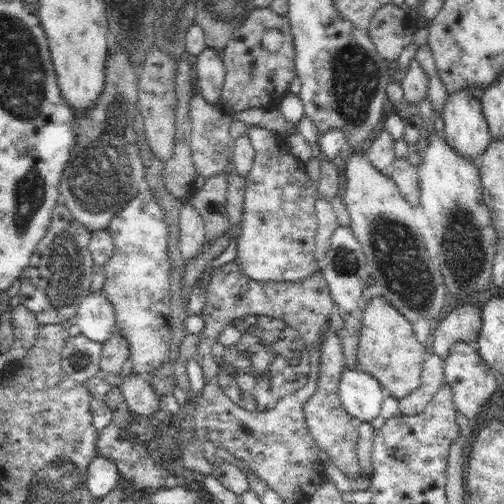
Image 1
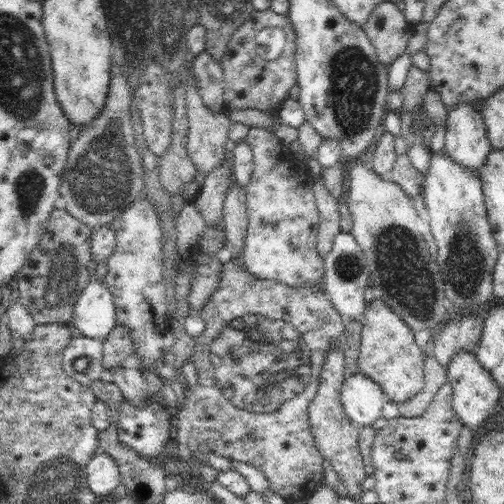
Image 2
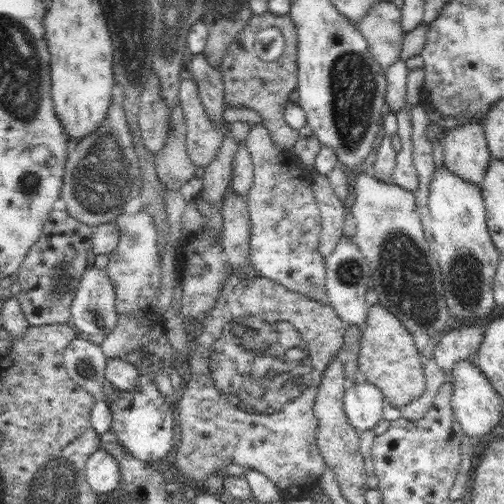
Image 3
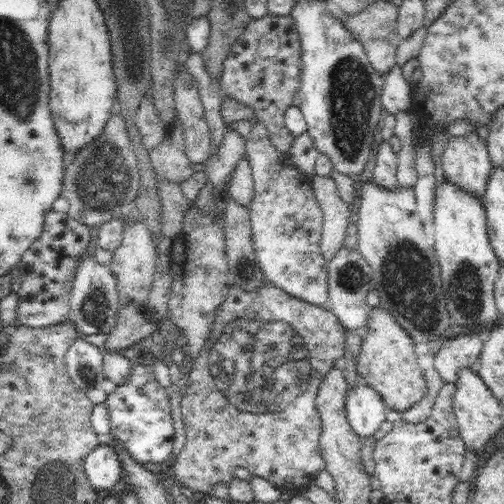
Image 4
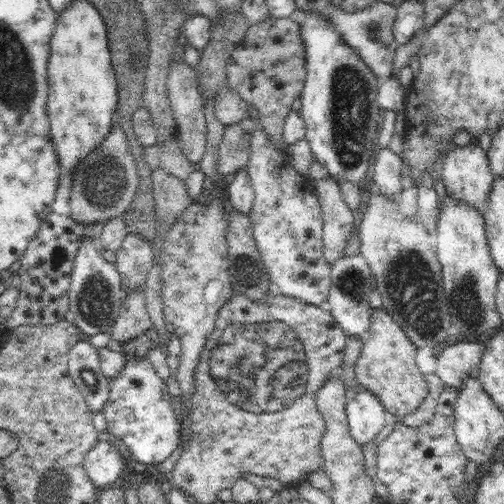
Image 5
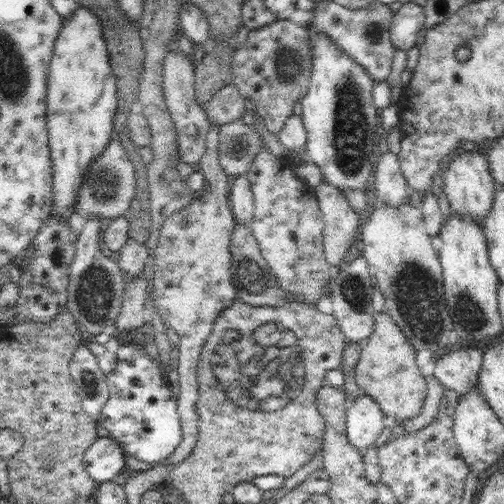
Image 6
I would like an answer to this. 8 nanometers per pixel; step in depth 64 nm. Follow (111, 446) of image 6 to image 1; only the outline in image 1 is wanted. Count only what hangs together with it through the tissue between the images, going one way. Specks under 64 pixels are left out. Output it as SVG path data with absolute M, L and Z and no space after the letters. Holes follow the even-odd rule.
M93 458L91 464L87 466L87 492L95 498L95 502L103 500L103 496L107 496L113 486L117 484L117 480L121 478L117 466L113 466L113 462L105 460L105 458Z

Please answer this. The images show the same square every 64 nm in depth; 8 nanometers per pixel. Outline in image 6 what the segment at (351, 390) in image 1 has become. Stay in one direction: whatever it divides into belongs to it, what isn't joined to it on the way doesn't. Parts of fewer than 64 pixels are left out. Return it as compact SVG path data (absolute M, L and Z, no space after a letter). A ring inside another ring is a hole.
M365 392L357 394L355 398L345 398L345 420L347 440L359 452L371 446L385 428L385 414L381 412L381 406Z

